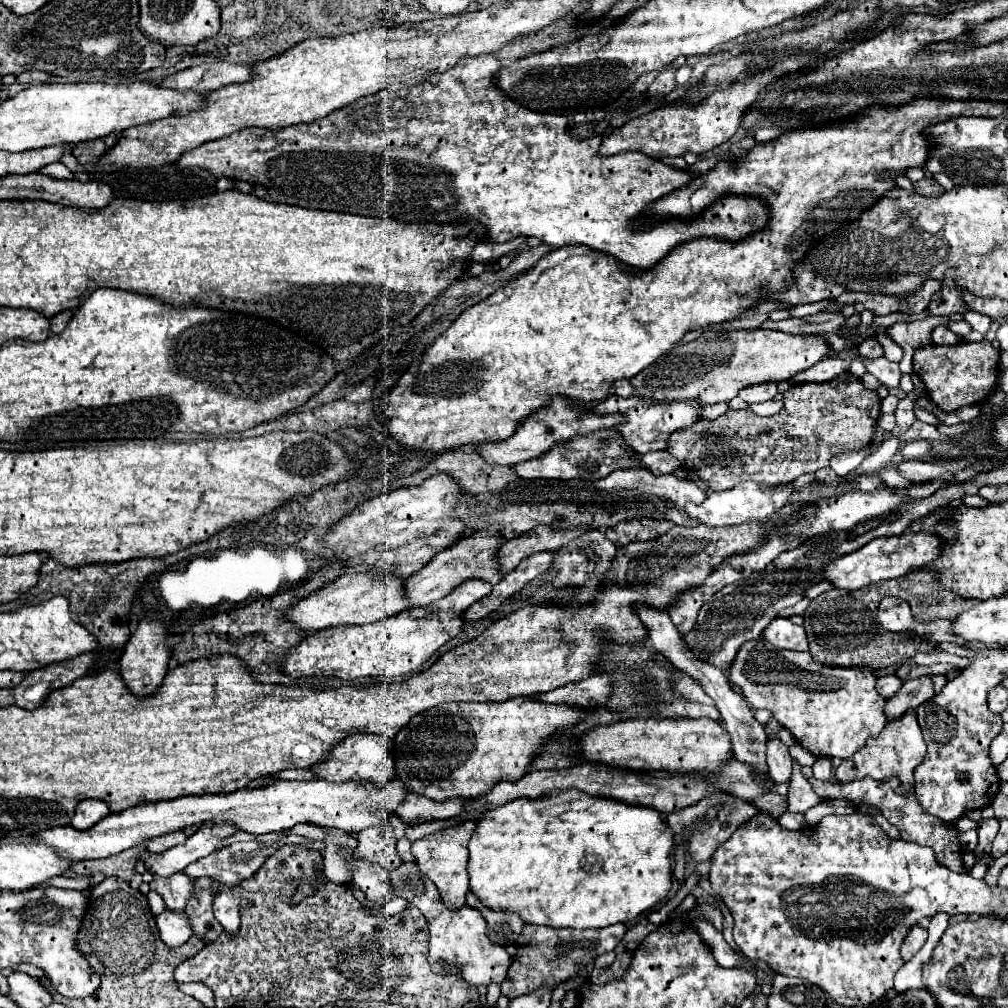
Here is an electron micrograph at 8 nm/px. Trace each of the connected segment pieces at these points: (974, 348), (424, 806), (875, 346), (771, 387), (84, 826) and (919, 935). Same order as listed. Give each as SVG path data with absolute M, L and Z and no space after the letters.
M983 339L979 343L957 343L957 345L925 345L913 355L915 373L925 383L929 399L943 411L955 411L965 405L981 403L997 387L997 363L999 349L991 341Z
M409 795L395 813L405 823L415 825L429 819L457 817L459 811L463 811L463 803L467 803L467 799L447 799L447 803L431 803L431 799L423 799L423 795Z
M871 337L871 339L865 339L865 341L857 347L857 351L859 351L859 355L863 355L863 359L869 359L869 361L883 357L883 347L881 347L881 343L875 341L873 337Z
M761 383L755 387L745 387L743 391L739 391L739 397L747 403L763 403L767 399L773 399L775 393L777 393L775 383Z
M85 799L77 805L75 809L75 817L71 819L71 825L77 831L87 831L91 829L95 823L99 823L101 819L105 819L109 815L109 807L107 803L99 801L99 799Z
M919 925L911 927L911 931L909 931L907 939L903 941L903 947L901 947L901 957L903 957L905 961L913 959L913 957L915 957L915 953L923 947L923 943L925 943L925 941L927 941L927 931L925 931L923 927L919 927Z

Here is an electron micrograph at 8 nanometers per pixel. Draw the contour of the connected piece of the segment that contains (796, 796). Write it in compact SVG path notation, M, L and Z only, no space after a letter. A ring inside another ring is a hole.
M797 763L793 765L787 799L789 799L789 807L787 807L789 813L805 813L807 809L821 803L821 797L811 789L811 783L801 775L801 767Z

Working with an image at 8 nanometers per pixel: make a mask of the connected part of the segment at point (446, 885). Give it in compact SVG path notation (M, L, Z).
M463 821L455 827L447 827L447 829L431 833L431 835L415 841L411 847L421 871L437 885L445 907L449 907L453 911L465 905L465 895L469 891L469 877L467 877L465 869L467 869L467 859L469 859L467 843L469 843L469 837L473 835L473 831L475 831L475 821Z

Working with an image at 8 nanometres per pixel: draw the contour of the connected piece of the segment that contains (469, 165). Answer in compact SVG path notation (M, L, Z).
M493 55L461 59L451 71L435 73L429 81L411 89L399 93L379 91L309 125L291 125L277 131L249 127L219 141L207 141L183 153L175 165L203 167L217 179L225 177L261 185L275 203L401 219L407 223L455 223L473 217L487 229L489 241L493 243L505 243L519 235L537 237L551 247L583 243L639 269L653 267L667 251L693 237L707 235L735 241L763 229L769 221L759 199L727 195L695 221L665 221L647 231L631 231L631 219L635 219L641 209L673 189L687 185L693 175L635 151L601 157L599 147L603 135L597 133L577 139L567 117L537 113L509 101L499 93L495 81L491 81L497 69L501 69L501 65Z

